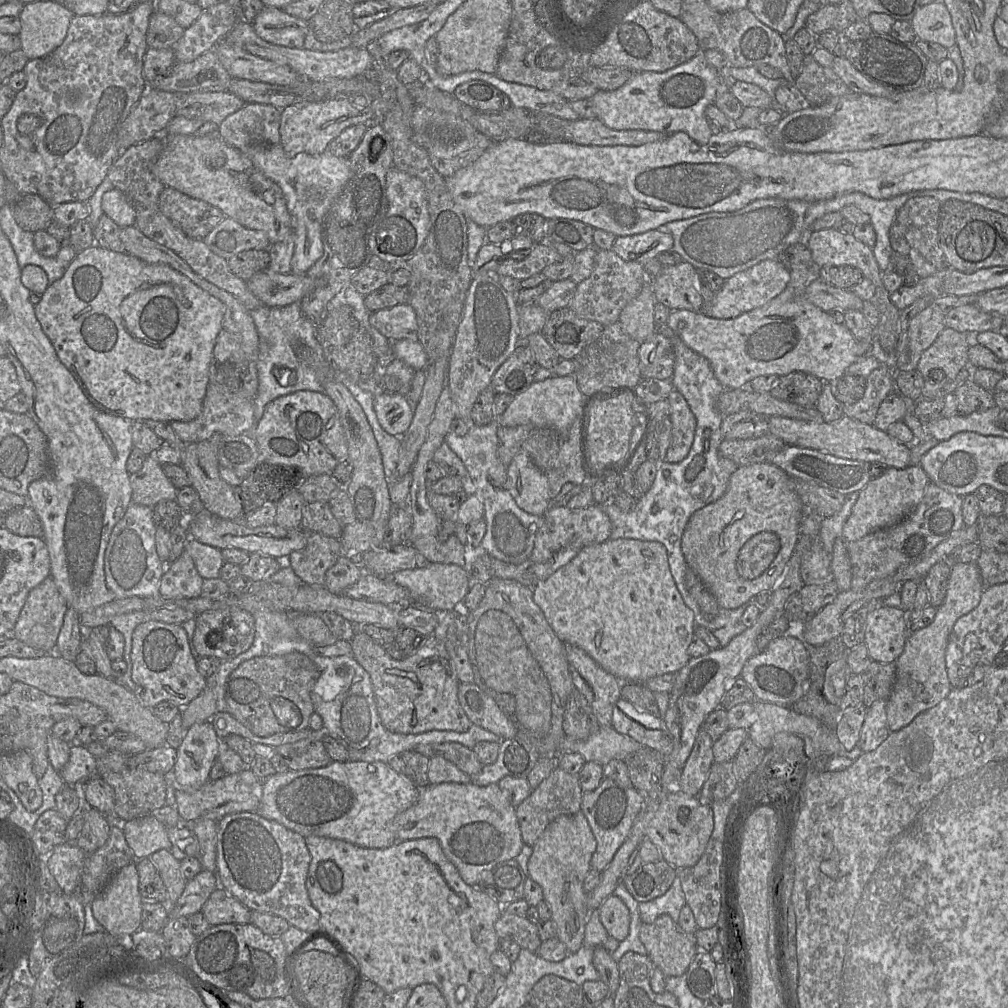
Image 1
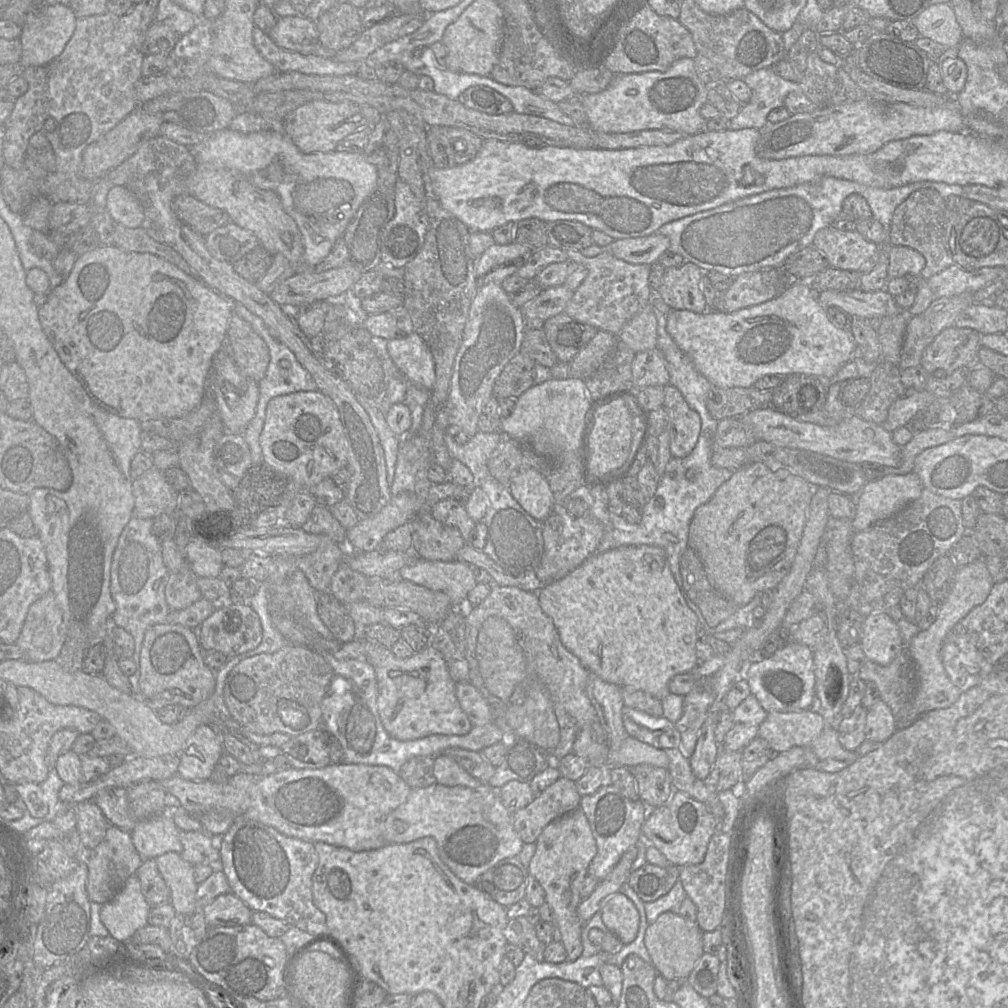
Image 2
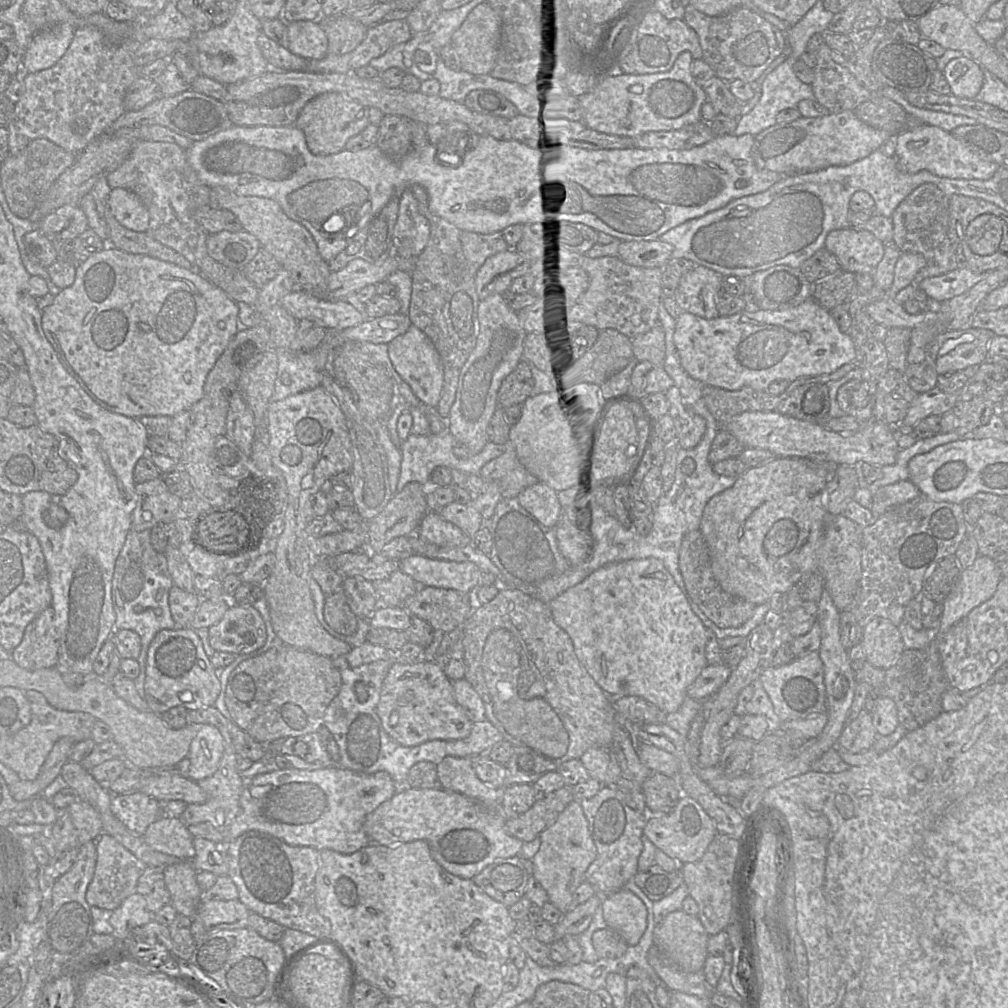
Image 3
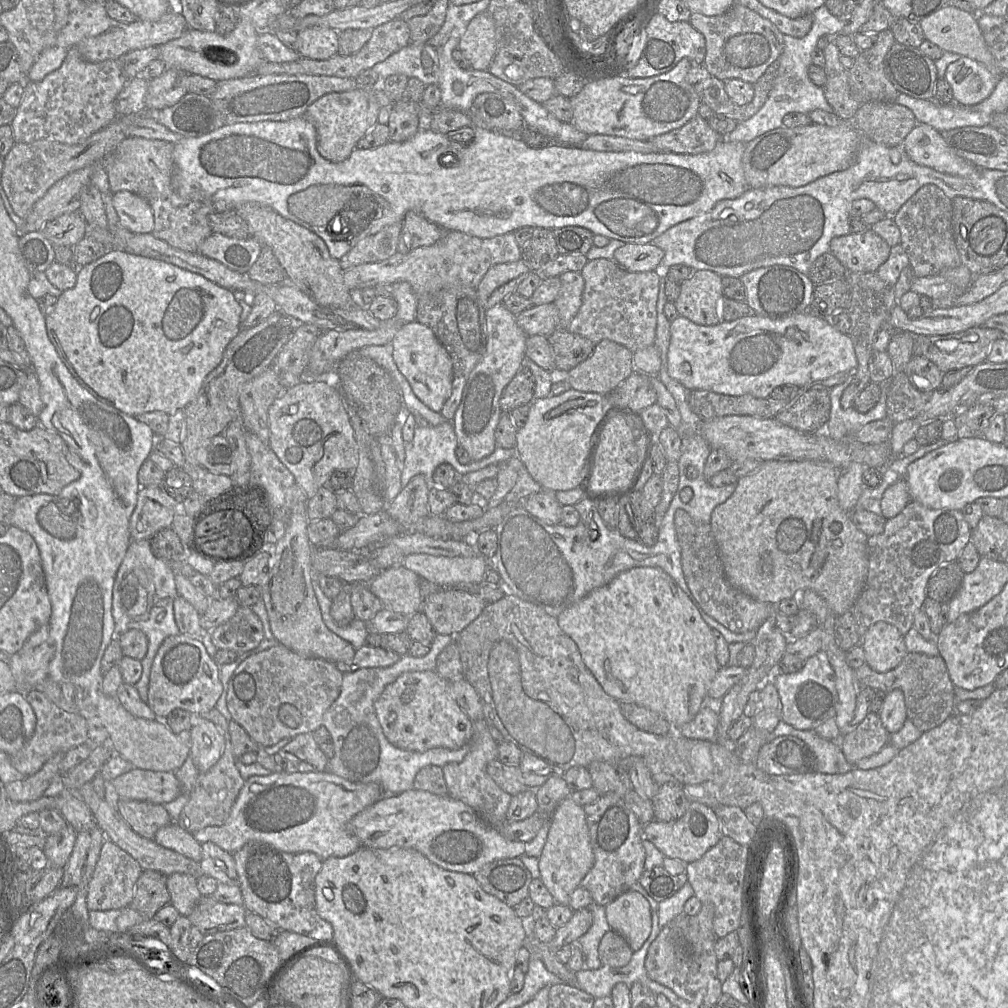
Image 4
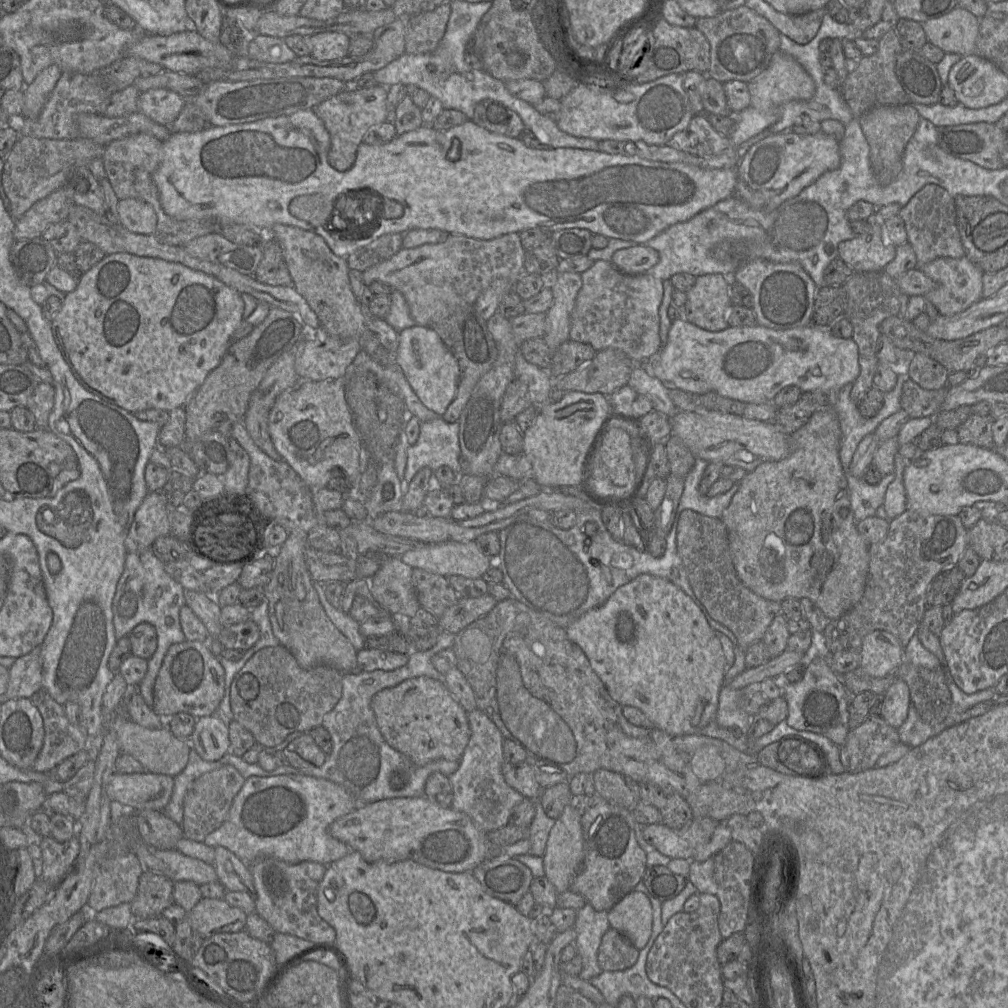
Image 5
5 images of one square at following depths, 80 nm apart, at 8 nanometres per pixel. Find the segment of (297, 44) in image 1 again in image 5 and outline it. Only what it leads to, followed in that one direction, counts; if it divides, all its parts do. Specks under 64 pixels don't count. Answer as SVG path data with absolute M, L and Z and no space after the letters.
M341 32L317 33L308 37L311 56L319 61L341 59L348 55L350 36Z

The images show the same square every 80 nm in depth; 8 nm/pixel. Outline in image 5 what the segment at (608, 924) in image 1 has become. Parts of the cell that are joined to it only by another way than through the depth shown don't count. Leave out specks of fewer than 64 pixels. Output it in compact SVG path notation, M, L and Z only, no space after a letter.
M632 891L618 901L608 912L610 928L625 935L641 950L652 933L653 911L647 898L641 892Z

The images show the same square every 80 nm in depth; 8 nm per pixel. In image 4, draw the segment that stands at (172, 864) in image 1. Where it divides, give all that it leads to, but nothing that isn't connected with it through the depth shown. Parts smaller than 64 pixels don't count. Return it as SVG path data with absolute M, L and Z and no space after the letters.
M185 873L167 876L166 886L171 896L171 904L180 915L189 916L202 894L197 887L197 878Z

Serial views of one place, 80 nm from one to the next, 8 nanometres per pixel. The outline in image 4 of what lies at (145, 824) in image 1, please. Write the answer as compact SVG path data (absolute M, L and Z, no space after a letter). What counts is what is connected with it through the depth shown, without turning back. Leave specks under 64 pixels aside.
M177 822L160 828L153 839L157 844L174 850L196 862L202 859L201 843L193 834L183 829Z

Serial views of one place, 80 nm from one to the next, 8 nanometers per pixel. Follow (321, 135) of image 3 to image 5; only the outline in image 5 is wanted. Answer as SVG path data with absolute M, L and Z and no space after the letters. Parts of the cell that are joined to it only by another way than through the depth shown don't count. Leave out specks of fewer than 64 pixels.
M348 85L344 91L311 109L322 120L330 135L328 162L332 168L347 171L354 165L356 152L364 135L386 119L387 94L387 88L381 85L372 88L353 88Z

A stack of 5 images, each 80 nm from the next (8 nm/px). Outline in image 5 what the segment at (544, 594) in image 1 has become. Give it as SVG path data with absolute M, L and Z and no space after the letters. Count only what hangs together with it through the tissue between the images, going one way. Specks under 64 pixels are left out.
M641 574L629 583L620 586L602 605L586 612L565 628L568 638L577 644L587 657L591 668L605 686L611 698L621 706L641 710L654 727L673 736L699 734L708 723L715 720L721 687L725 684L727 662L721 643L707 622L703 612L678 586L667 579Z

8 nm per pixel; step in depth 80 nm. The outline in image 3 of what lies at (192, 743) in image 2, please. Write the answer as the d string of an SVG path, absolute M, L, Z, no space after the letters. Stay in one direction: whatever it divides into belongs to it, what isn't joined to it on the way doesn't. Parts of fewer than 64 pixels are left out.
M211 724L198 725L187 756L190 760L188 778L197 782L212 776L223 753L224 738L219 729Z

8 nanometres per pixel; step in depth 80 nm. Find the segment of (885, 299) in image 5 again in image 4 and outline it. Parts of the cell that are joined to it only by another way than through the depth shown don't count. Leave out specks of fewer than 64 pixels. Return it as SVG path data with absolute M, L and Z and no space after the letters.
M848 273L846 277L850 289L850 305L847 309L851 321L851 329L848 334L854 345L857 357L855 379L843 391L840 403L843 408L852 408L857 395L871 382L869 373L869 360L874 351L874 339L876 333L887 328L888 319L893 308L897 305L894 286L879 278L876 273Z

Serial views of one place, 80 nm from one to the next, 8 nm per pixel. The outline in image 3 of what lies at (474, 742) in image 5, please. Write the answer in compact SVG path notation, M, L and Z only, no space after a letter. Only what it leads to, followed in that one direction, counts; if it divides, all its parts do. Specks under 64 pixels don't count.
M445 757L437 764L442 788L475 799L492 809L499 809L501 790L482 782L476 775L470 757Z

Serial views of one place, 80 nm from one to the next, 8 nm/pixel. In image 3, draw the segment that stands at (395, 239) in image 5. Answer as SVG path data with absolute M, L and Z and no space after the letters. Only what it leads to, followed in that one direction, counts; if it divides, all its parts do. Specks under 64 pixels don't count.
M392 198L349 240L346 248L329 262L331 272L344 268L354 259L381 264L390 256L392 235L399 214L399 198Z

